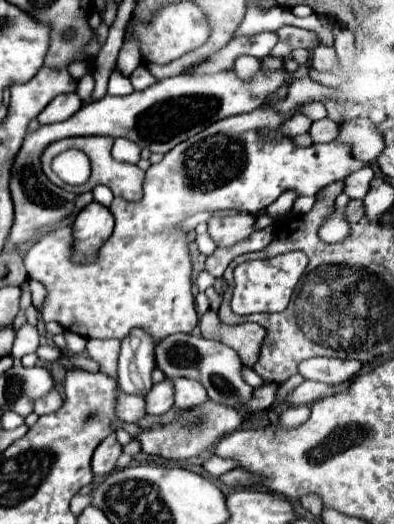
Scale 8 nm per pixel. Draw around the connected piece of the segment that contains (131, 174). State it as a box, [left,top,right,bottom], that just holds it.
[41,135,145,203]

